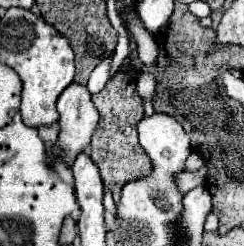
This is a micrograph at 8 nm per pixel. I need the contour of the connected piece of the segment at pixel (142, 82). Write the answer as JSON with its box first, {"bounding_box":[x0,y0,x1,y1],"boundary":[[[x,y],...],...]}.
{"bounding_box":[136,73,156,116],"boundary":[[[140,73],[138,79],[136,79],[136,83],[138,83],[138,95],[142,95],[145,115],[150,116],[155,112],[153,97],[154,93],[156,93],[156,79],[150,73]]]}

